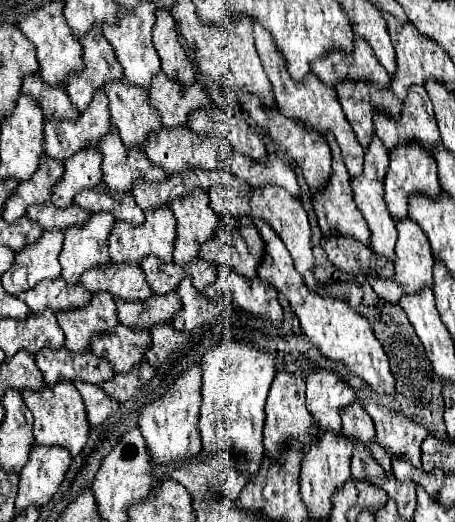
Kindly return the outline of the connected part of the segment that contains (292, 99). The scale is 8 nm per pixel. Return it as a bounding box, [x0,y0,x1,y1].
[254,22,364,176]

